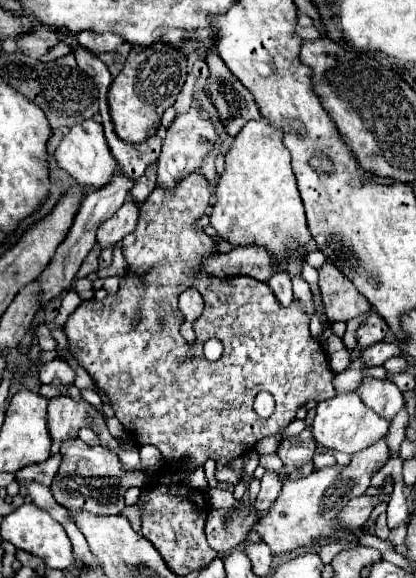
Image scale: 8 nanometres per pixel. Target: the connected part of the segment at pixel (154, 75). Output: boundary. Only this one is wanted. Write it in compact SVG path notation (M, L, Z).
M155 42L151 46L133 46L123 70L115 76L107 100L115 132L125 142L137 144L155 134L163 112L177 100L187 78L187 56L171 44Z

